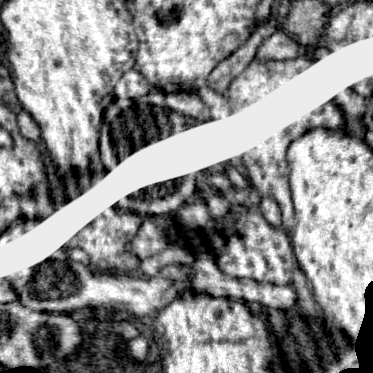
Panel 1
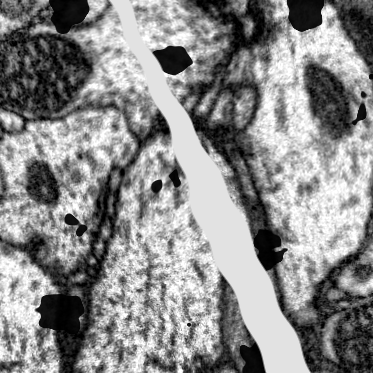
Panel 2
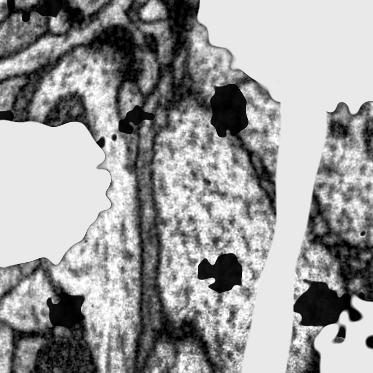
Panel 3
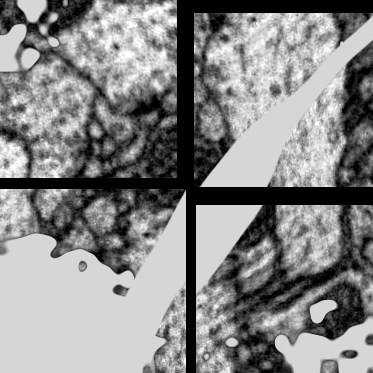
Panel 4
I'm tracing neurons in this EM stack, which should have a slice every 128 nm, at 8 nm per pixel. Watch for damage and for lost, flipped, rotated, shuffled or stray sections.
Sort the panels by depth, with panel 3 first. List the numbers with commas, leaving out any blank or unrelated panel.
3, 2, 4, 1

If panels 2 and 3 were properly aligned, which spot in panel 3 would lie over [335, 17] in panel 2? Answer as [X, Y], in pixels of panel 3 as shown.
[53, 47]

